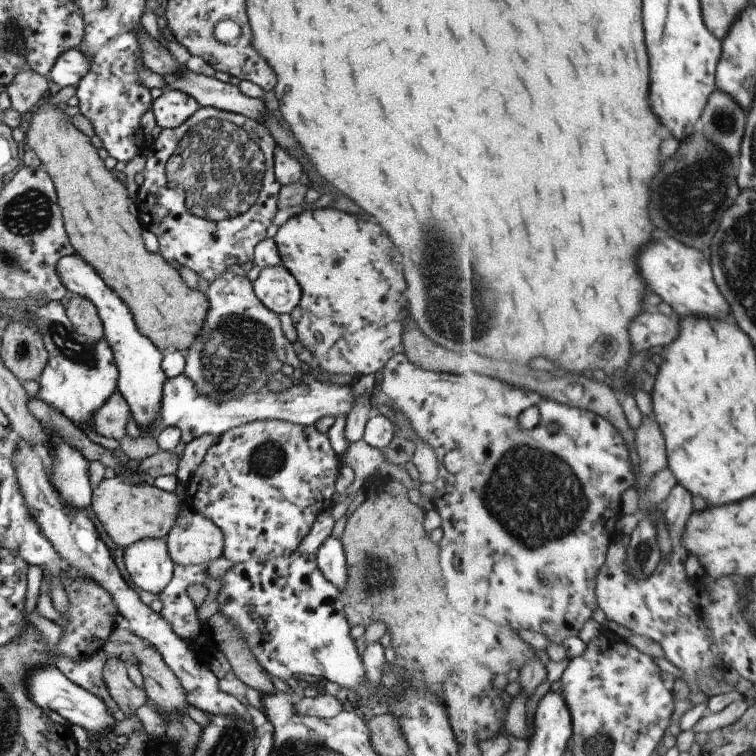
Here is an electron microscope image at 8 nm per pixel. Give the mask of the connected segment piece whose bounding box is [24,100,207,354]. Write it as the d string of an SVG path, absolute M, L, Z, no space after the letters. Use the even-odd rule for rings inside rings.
M46 100L32 112L30 121L24 128L28 148L33 150L54 186L69 244L73 246L77 256L99 274L103 284L129 308L135 328L141 336L147 337L159 351L179 350L183 354L203 326L207 300L200 291L186 286L179 273L159 253L152 254L145 249L141 240L141 226L131 208L132 203L126 188L112 171L105 169L103 160L91 146L89 137L79 132L69 120L71 118L59 110L57 104L49 104Z

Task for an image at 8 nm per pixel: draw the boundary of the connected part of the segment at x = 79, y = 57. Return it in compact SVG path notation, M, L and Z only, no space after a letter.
M78 49L63 52L51 66L47 79L55 82L57 86L74 86L87 74L89 60Z

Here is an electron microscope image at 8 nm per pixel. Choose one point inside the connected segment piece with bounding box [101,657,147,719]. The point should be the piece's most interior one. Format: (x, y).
(128, 697)

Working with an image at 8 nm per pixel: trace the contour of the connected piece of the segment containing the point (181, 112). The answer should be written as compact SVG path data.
M162 89L159 97L151 101L151 112L156 125L162 129L174 129L183 124L200 106L179 90Z

